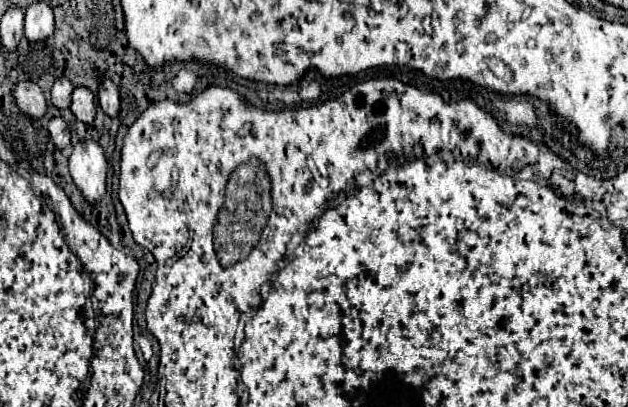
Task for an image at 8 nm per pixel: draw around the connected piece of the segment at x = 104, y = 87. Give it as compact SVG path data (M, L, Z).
M100 79L100 91L98 91L98 103L102 111L108 117L116 117L120 113L120 95L116 85L110 79Z

